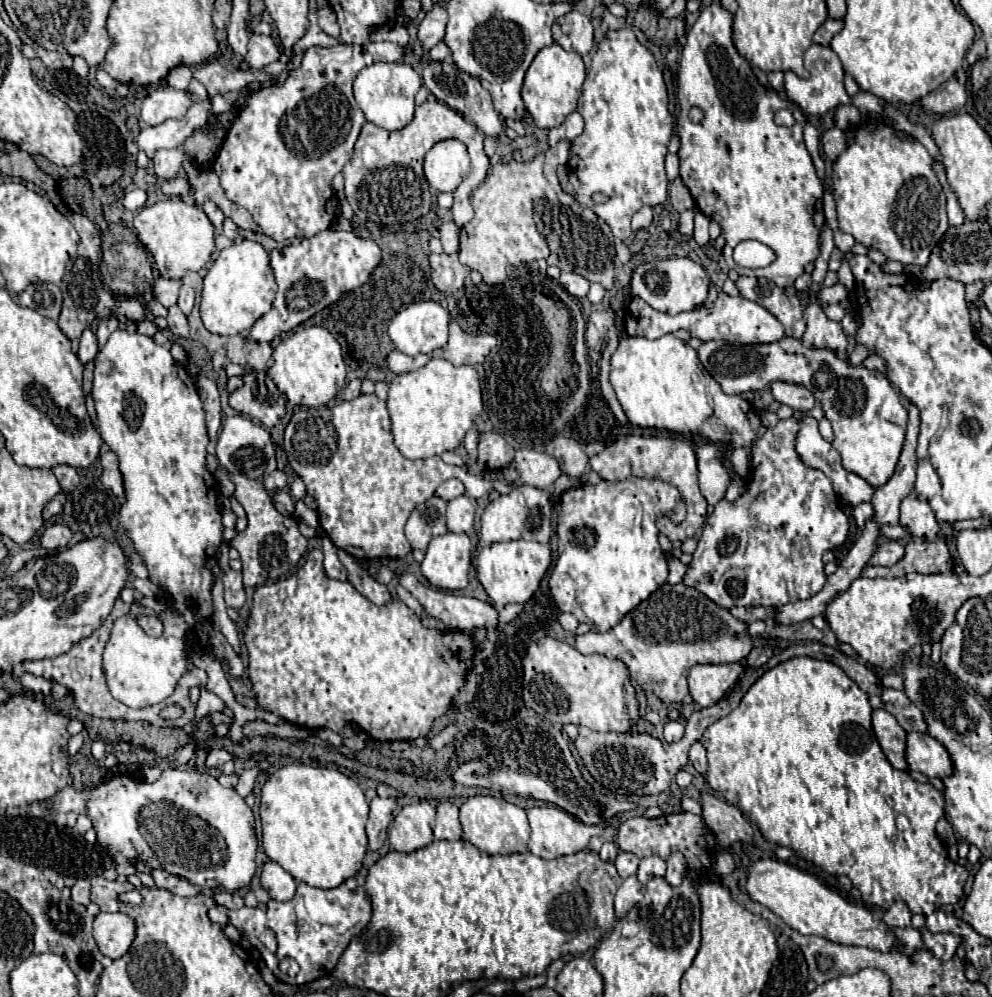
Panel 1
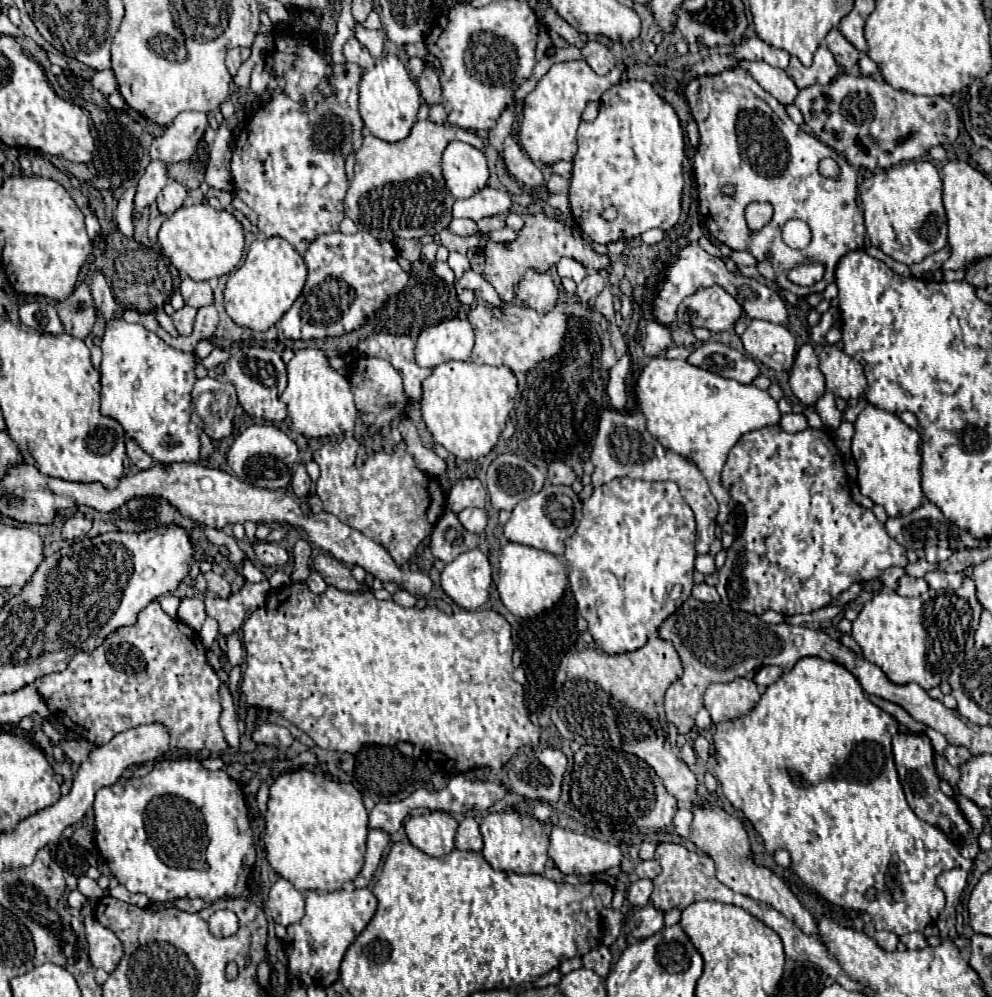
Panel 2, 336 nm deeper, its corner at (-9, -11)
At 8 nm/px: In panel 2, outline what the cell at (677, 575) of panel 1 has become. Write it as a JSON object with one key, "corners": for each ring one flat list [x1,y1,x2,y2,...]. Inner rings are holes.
{"corners":[[698,583,692,587,692,597,696,597,698,601,710,601,710,603,718,603,718,593,714,587,706,585,706,583]]}

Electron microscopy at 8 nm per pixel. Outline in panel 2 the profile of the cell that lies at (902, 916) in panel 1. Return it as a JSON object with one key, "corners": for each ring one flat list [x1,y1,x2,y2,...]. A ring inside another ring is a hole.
{"corners":[[876,931,874,939,876,939,876,943,878,943,884,951,894,951,894,949,896,949,896,945,900,943,898,935,896,935,896,933,892,933,892,931]]}

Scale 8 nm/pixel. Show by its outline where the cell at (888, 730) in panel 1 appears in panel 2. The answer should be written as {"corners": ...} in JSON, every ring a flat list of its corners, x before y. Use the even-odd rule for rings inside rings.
{"corners":[[898,733,892,739,892,753,894,753,900,783,904,787,906,799,908,799,910,807,914,809,914,813,922,821,944,831,952,841,960,843,964,833,968,831,968,823,966,823,958,803,954,799,946,797,940,789,940,779,938,779,938,773,934,767,934,751,932,751,930,739,924,733]]}

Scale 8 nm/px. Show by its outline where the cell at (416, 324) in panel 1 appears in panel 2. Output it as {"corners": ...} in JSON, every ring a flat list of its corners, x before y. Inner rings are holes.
{"corners":[[448,319,428,327,416,339,416,363,436,367,446,361,468,361,474,347,474,331,468,321]]}

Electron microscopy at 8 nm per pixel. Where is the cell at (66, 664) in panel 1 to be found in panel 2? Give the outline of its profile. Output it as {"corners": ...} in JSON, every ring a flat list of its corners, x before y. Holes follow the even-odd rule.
{"corners":[[152,601,148,607,140,611,136,625,120,627,94,651,76,653,68,667,62,673,50,673,34,681,34,687,44,697,48,709,54,717,66,727,78,733,80,737,106,745,118,733,124,733,138,725,160,723,166,727,170,735,170,749,186,749,186,751,224,751,228,745,224,741,222,729,218,725,222,705,220,705,220,679,216,671,210,667,206,659,206,649,200,641,200,635,190,629,180,619,172,619,166,615,158,601]]}

